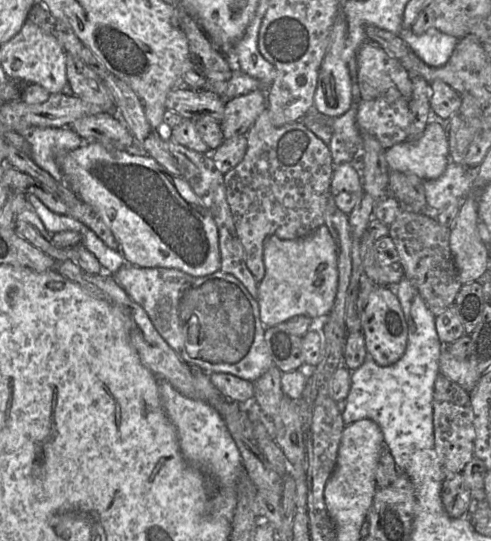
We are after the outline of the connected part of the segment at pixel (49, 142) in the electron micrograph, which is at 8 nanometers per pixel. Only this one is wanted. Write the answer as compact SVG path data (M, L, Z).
M34 127L19 134L30 146L30 158L58 181L62 181L62 158L84 142L71 127Z

